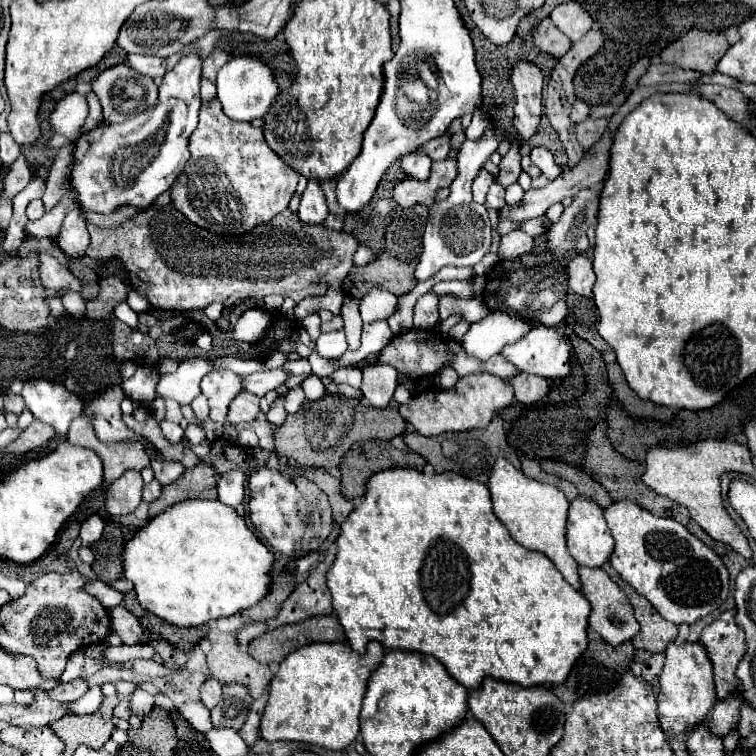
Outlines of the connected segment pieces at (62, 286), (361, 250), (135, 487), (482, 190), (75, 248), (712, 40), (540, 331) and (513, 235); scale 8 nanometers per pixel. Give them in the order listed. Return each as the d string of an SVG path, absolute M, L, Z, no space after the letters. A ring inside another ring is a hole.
M41 254L39 260L41 260L39 276L47 290L73 290L73 292L83 290L83 282L75 278L67 268L63 268L53 256Z
M359 246L353 256L353 266L365 266L369 264L369 260L373 260L373 250L367 246Z
M135 470L125 472L107 488L107 498L105 498L107 512L111 516L131 514L141 504L141 490L143 490L141 474Z
M481 168L481 172L475 176L473 186L471 186L471 190L473 190L473 200L475 200L475 202L485 204L485 196L487 196L489 184L491 184L491 174Z
M71 210L61 226L59 232L59 248L69 256L77 258L85 254L85 248L89 244L89 234L87 234L87 222L81 210Z
M689 30L661 52L661 60L667 64L677 64L683 70L713 74L727 48L729 42L723 32Z
M543 324L533 326L525 340L509 344L501 354L519 370L541 378L567 378L571 372L571 352L567 342L555 328L547 328Z
M513 230L505 236L501 236L501 246L497 256L501 260L511 260L523 254L529 254L533 250L533 238L521 230Z

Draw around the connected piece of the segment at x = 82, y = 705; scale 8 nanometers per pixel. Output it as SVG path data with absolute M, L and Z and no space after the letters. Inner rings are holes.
M91 686L89 692L87 692L83 698L71 702L71 710L73 710L75 714L93 714L95 710L99 710L101 702L103 702L103 692L101 692L101 688L99 688L99 686Z

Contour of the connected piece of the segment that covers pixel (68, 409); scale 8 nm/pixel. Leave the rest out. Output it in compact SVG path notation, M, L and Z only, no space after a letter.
M45 378L25 382L21 396L31 414L49 424L57 434L67 434L71 420L83 410L76 394L67 390L64 384Z

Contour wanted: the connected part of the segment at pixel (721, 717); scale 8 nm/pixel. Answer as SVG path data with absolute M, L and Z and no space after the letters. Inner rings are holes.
M737 694L729 696L729 700L717 700L713 712L709 714L709 730L711 734L725 738L739 722L739 708L741 708L743 700Z

